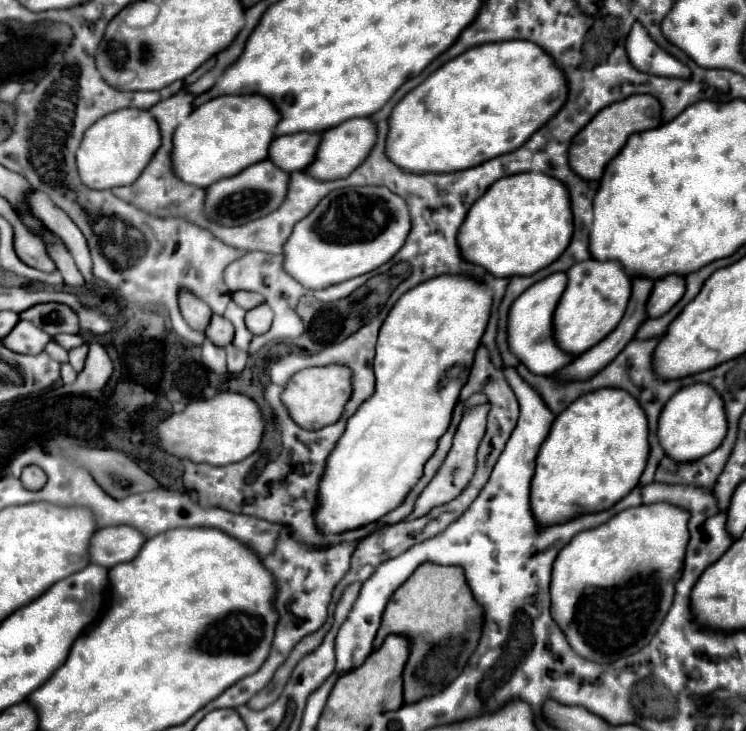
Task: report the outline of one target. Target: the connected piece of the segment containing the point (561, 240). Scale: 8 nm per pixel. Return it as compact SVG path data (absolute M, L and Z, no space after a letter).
M521 172L497 180L497 184L469 208L459 228L457 244L463 260L483 266L497 278L513 278L535 274L555 262L571 242L571 232L573 216L563 184L539 172Z

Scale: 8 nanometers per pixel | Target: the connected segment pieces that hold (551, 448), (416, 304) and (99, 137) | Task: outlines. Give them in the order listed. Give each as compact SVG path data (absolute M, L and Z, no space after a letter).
M603 388L589 392L581 400L575 400L561 416L555 418L545 444L541 444L537 454L537 466L531 480L531 512L537 524L555 526L573 520L581 514L595 514L609 510L621 498L625 498L639 482L649 456L647 442L647 420L641 412L637 400L625 390Z
M437 276L417 288L411 288L395 302L379 330L377 354L373 362L377 380L375 392L347 420L347 428L329 454L319 480L313 522L321 534L341 534L367 526L403 504L405 496L419 482L425 462L437 450L437 440L449 428L459 390L469 376L469 372L449 370L471 368L475 350L489 320L489 310L491 294L487 288L465 276Z
M123 108L103 116L93 126L89 126L83 134L83 140L77 148L77 172L81 182L93 190L109 190L115 186L127 186L137 180L143 172L149 156L159 148L161 136L155 118L149 110Z

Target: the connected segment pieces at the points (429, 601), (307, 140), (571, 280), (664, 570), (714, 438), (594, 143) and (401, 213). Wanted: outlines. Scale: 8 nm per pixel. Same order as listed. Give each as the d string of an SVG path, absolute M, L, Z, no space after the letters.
M423 564L403 586L395 590L383 612L373 650L377 650L389 634L405 636L409 640L411 652L403 668L405 704L415 704L441 692L463 672L467 658L477 648L481 618L481 606L473 600L469 586L465 584L465 576L457 566Z
M301 132L293 136L275 138L269 146L269 160L277 164L277 168L285 172L295 172L305 168L305 164L313 158L317 148L317 134Z
M585 260L571 266L567 270L565 292L553 314L553 338L557 346L571 356L579 356L585 348L601 342L625 314L629 292L631 284L625 272L621 272L621 264Z
M651 504L651 506L637 506L637 508L627 508L623 512L619 512L617 516L613 516L609 522L605 522L603 526L597 526L593 530L585 530L579 532L555 558L553 562L553 572L551 572L551 616L557 622L557 626L563 630L569 646L585 660L597 662L597 664L609 664L613 660L617 660L619 656L631 656L637 650L641 650L643 646L649 644L649 640L653 638L653 634L657 632L661 620L665 618L665 614L669 612L671 604L673 604L673 594L675 594L675 582L681 576L683 570L683 558L685 558L685 546L689 542L689 532L687 532L687 520L689 516L685 516L685 512L681 512L681 508L673 508L671 504Z
M707 384L683 388L669 400L669 404L665 404L659 416L657 438L665 456L675 462L695 462L707 456L725 438L725 408L721 408L721 396Z
M641 94L641 96L629 96L625 100L613 102L611 106L603 108L571 142L569 148L569 166L571 170L581 176L583 180L599 180L603 176L603 168L607 162L621 150L621 146L627 142L627 138L635 132L645 132L651 128L657 128L661 124L661 106L653 96Z
M357 186L341 188L327 194L313 212L299 220L283 246L283 270L293 276L307 290L323 290L333 284L341 284L359 274L367 274L388 262L403 246L409 234L409 210L401 196L381 186Z

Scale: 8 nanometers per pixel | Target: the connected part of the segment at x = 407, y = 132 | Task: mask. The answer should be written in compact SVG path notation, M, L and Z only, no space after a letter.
M509 40L509 42L493 42L493 44L481 44L465 50L457 58L449 60L441 68L437 68L433 74L429 74L417 88L407 92L401 102L395 104L391 116L389 116L389 132L387 132L387 142L385 142L385 156L399 166L407 174L441 174L441 172L457 172L457 170L467 170L471 166L479 166L481 162L487 162L491 158L497 158L501 154L509 154L511 150L517 150L541 124L549 120L549 116L555 116L557 108L565 102L565 78L561 76L561 70L555 68L555 62L549 54L545 54L537 44L533 42L523 42L523 40Z

